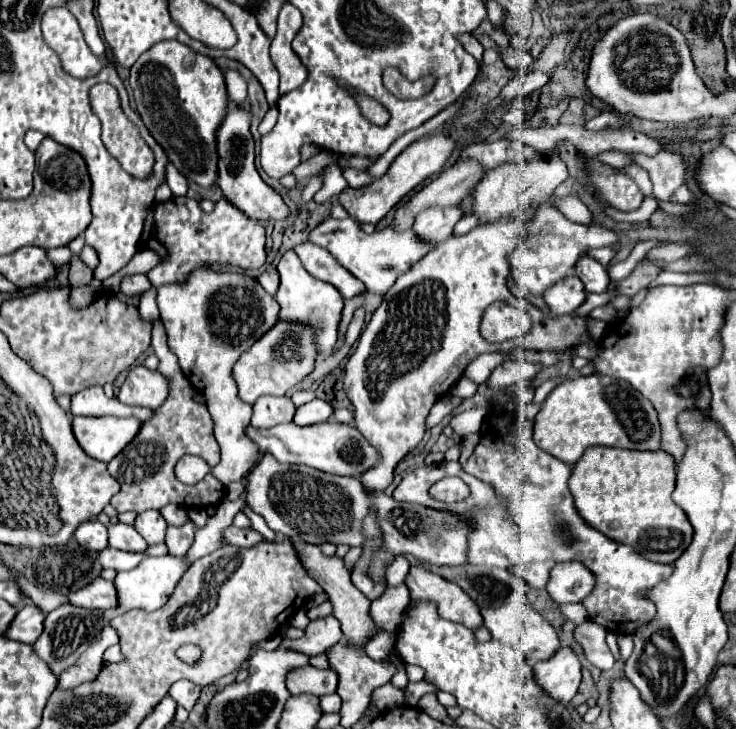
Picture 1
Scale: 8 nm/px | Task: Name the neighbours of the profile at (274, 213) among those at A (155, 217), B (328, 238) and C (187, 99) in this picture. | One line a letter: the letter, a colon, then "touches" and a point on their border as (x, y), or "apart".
A: touches (241, 210)
B: apart
C: touches (216, 143)

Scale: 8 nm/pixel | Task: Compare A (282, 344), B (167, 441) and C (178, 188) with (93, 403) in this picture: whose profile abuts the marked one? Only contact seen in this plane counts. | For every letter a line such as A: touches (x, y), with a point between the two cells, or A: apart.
A: apart
B: touches (149, 417)
C: apart

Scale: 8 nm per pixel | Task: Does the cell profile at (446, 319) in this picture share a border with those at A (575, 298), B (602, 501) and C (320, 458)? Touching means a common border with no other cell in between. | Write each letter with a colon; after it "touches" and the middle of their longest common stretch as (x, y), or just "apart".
A: touches (558, 317)
B: apart
C: touches (370, 445)

